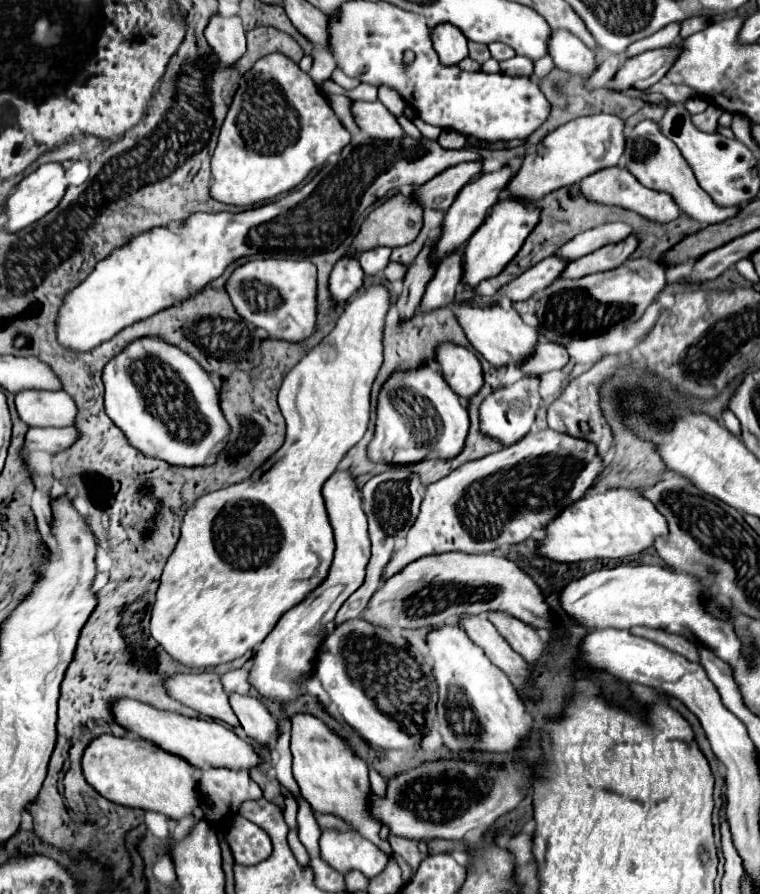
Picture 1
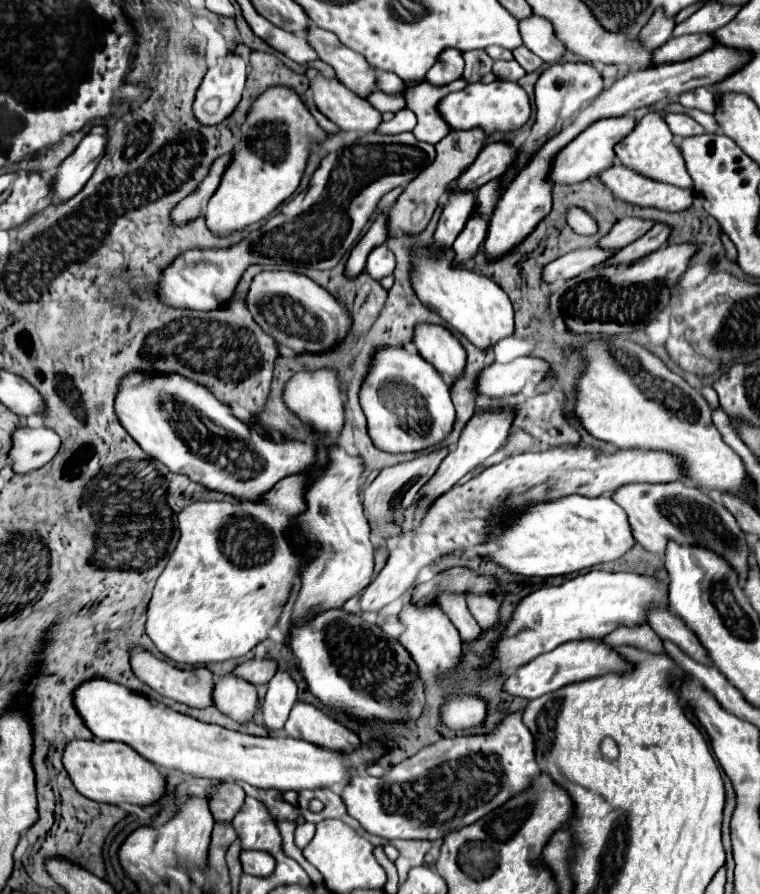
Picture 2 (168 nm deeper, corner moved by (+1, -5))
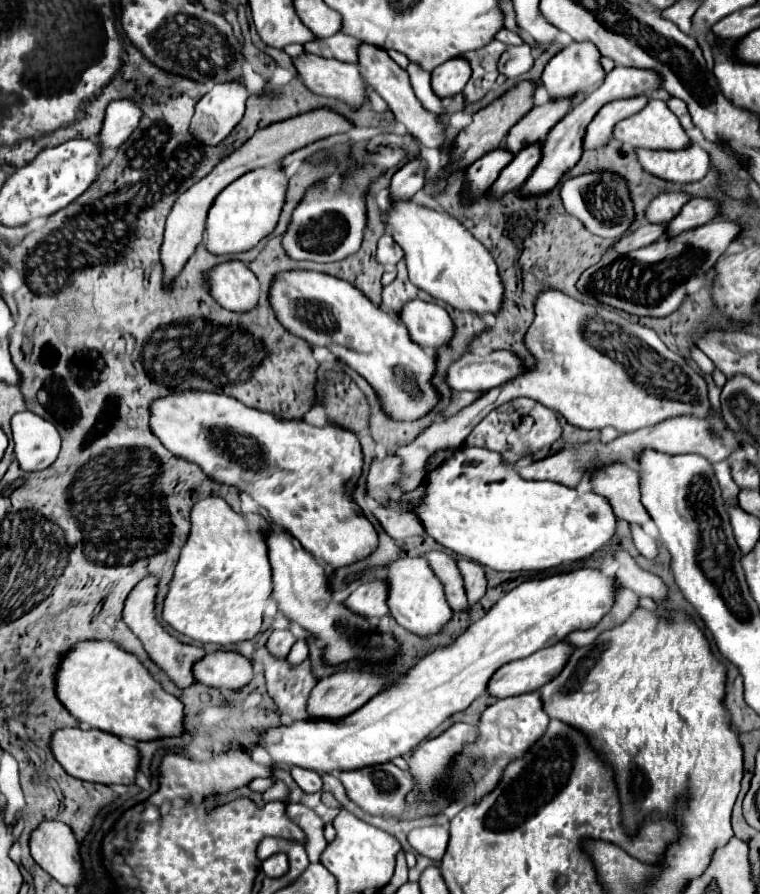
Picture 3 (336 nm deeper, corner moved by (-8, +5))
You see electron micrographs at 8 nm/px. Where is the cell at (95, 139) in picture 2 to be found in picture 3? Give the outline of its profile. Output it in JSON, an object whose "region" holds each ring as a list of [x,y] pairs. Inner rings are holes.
{"region":[[[113,101],[107,107],[101,131],[99,131],[99,139],[101,139],[101,147],[107,149],[115,149],[119,147],[137,127],[141,119],[141,107],[133,101]]]}

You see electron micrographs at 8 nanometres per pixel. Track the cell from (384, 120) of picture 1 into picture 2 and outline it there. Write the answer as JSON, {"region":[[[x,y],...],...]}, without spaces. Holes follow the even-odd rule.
{"region":[[[314,79],[310,83],[310,93],[318,111],[342,131],[376,131],[382,121],[380,113],[368,101],[356,97],[356,93],[336,79]]]}

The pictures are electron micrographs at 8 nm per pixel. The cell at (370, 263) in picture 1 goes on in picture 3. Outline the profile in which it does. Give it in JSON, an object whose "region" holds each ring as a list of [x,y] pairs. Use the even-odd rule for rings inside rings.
{"region":[[[383,235],[379,239],[379,245],[377,245],[377,261],[381,265],[397,265],[401,259],[403,259],[403,251],[401,247],[393,241],[393,237],[389,235]]]}

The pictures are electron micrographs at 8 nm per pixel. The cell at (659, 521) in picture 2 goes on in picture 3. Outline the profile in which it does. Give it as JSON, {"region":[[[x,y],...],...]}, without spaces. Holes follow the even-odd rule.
{"region":[[[625,463],[603,467],[593,473],[589,483],[591,491],[605,495],[613,505],[613,511],[619,519],[629,523],[645,525],[649,521],[649,513],[641,503],[641,473]]]}

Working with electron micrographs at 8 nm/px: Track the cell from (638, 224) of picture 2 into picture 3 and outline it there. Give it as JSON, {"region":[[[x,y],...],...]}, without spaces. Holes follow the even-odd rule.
{"region":[[[671,191],[661,193],[645,209],[645,219],[647,223],[669,223],[687,201],[689,201],[687,193],[671,193]]]}

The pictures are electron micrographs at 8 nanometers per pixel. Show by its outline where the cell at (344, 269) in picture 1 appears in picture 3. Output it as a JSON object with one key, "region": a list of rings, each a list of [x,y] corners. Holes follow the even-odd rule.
{"region":[[[411,161],[405,167],[401,167],[389,187],[389,199],[391,201],[411,201],[413,195],[425,185],[425,169],[419,161]]]}

